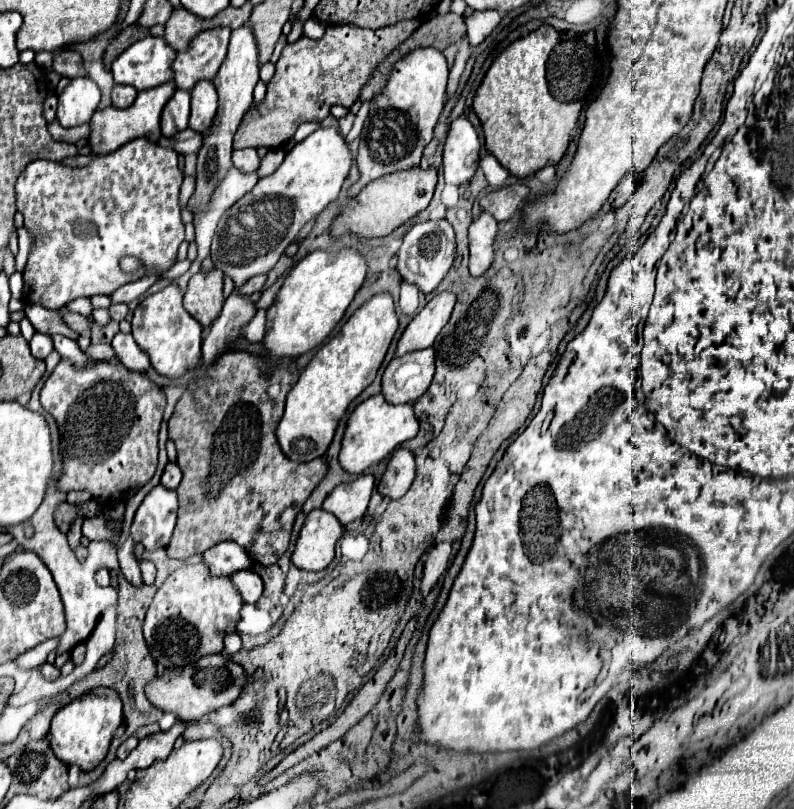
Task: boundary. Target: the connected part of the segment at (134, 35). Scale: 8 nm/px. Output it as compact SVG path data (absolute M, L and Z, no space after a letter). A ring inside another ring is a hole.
M138 24L126 26L126 28L120 32L120 36L118 36L116 40L112 40L112 44L108 46L108 50L106 50L106 54L104 54L104 64L106 64L106 68L110 68L110 64L114 62L116 56L120 56L126 48L130 48L134 42L138 42L138 40L142 40L142 38L146 38L146 36L150 36L150 30L148 30L148 28L140 28Z

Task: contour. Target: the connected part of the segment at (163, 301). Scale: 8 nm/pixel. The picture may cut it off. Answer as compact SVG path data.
M176 284L146 296L132 318L132 336L142 352L150 356L152 368L166 378L180 378L194 370L202 358L202 326L182 306L182 290Z

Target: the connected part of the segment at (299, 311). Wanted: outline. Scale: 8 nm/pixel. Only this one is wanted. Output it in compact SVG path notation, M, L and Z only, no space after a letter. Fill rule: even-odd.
M340 248L336 252L314 250L292 268L284 280L274 304L268 308L268 330L264 346L268 358L280 360L284 356L300 356L320 346L336 324L342 320L346 308L364 284L368 264L354 248Z

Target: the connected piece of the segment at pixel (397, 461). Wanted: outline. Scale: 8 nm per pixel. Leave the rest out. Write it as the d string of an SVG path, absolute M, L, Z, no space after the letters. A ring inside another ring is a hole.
M398 448L388 460L388 470L378 482L378 492L382 496L396 500L408 492L414 478L416 478L414 454L410 450Z

